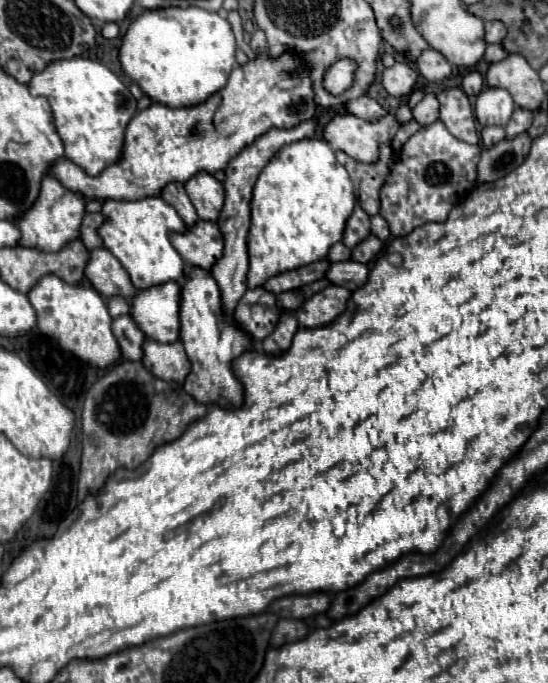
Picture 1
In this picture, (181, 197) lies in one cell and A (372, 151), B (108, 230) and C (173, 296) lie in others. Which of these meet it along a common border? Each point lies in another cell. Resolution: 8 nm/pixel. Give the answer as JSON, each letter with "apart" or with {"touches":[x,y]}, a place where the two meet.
{"A":"apart","B":{"touches":[174,210]},"C":"apart"}

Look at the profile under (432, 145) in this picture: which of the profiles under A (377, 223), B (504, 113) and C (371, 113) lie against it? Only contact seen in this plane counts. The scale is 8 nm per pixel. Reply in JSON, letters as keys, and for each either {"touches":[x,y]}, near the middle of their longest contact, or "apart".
{"A":{"touches":[388,224]},"B":"apart","C":"apart"}

